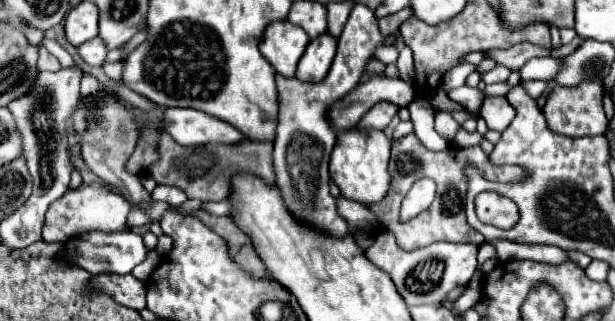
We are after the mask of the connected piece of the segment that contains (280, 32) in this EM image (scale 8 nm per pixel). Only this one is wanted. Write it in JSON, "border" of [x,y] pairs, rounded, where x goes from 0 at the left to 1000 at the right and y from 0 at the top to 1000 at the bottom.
{"border":[[[444,69],[431,87],[421,156],[444,199],[444,212],[463,237],[476,243],[483,193],[502,137],[502,112],[489,81],[473,69]]]}

